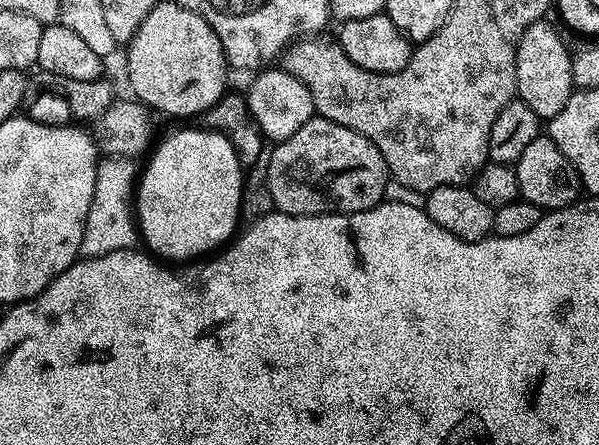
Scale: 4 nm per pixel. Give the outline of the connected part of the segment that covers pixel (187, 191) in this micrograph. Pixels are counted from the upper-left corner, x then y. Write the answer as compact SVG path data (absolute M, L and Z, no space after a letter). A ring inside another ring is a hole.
M195 125L187 131L178 131L168 136L155 149L150 164L144 167L136 183L136 223L140 228L141 242L146 242L155 256L166 261L194 261L197 255L209 256L235 234L234 226L240 223L243 178L244 164L238 158L232 141L228 141L228 137L218 131L208 131Z

